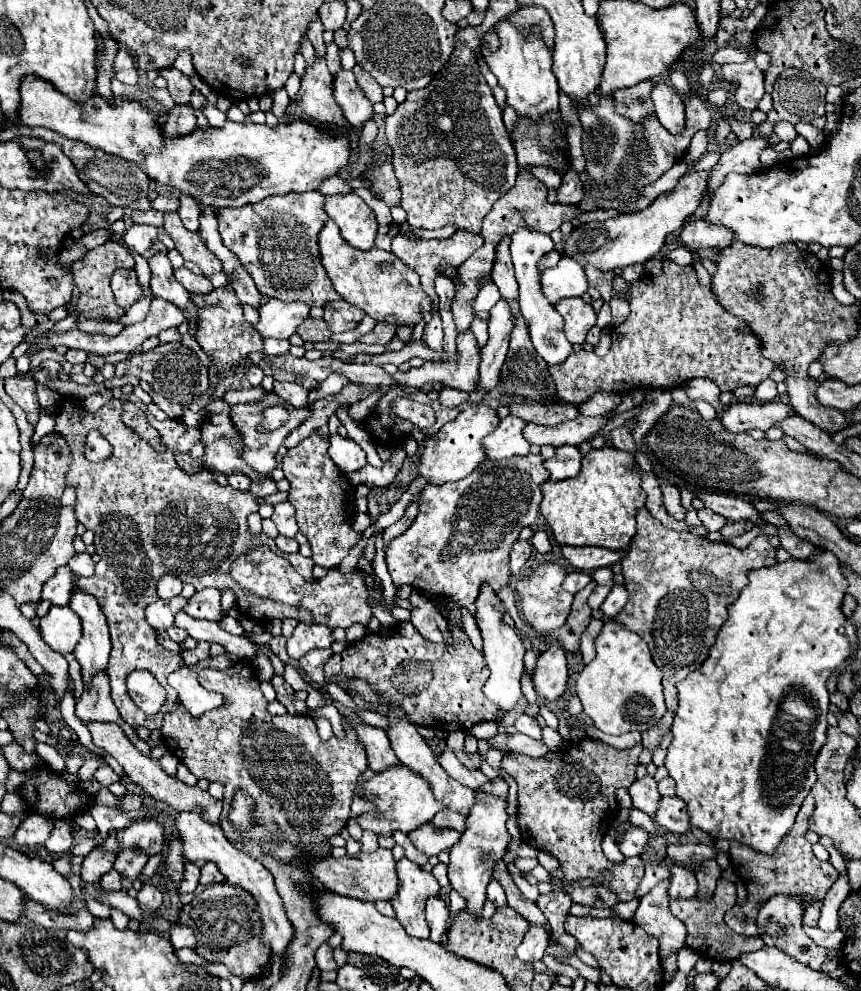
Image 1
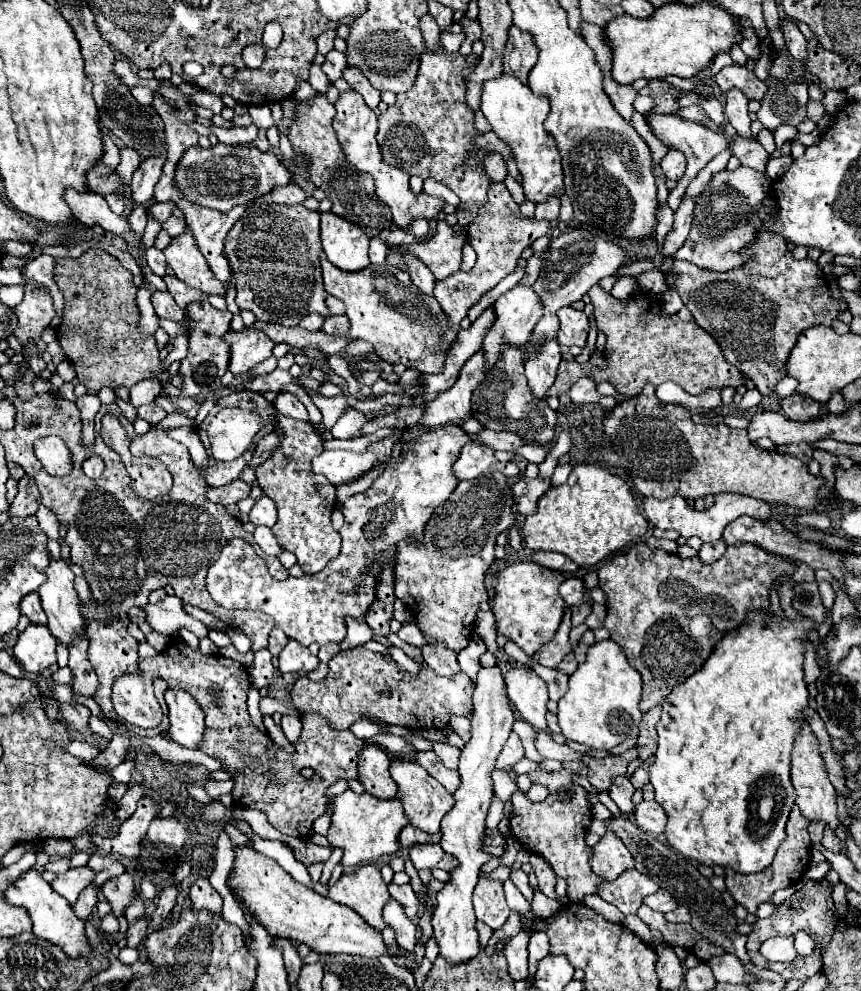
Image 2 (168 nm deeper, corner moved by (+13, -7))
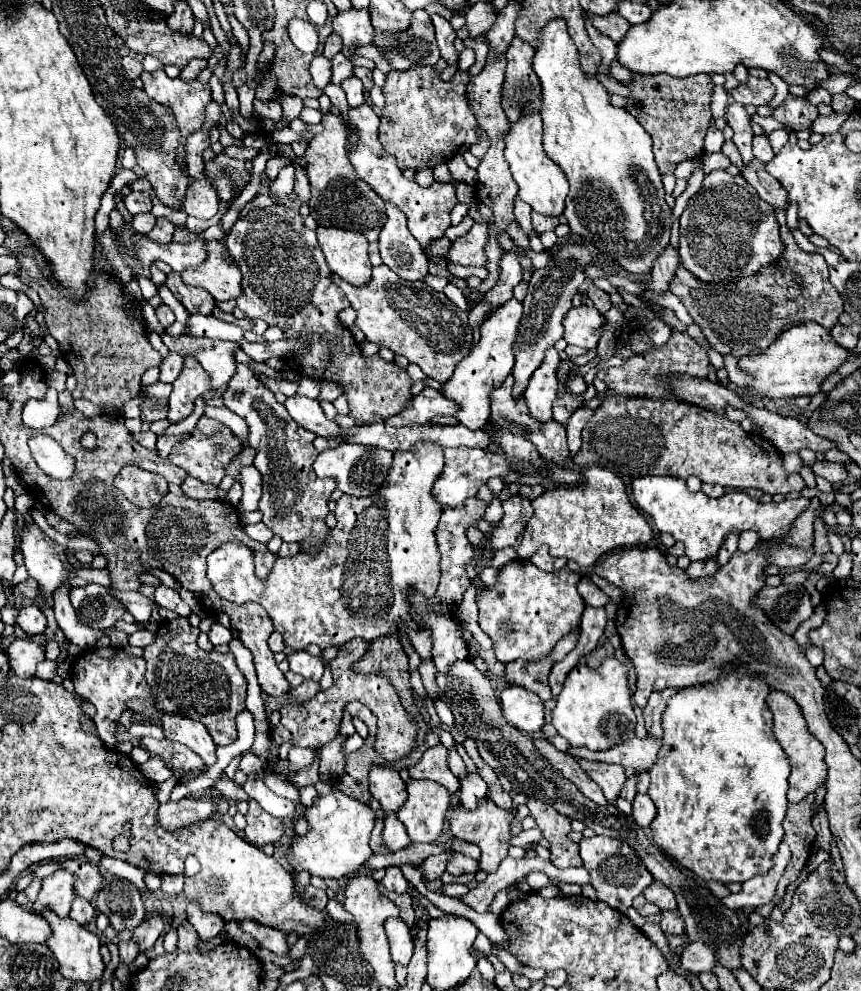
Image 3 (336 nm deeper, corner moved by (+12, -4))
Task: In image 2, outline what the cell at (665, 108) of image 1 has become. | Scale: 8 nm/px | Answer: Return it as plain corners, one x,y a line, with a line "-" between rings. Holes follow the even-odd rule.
651,112
649,118
645,118
645,120
647,120
651,132
661,140
663,146
681,150
681,152
685,154
685,158
687,158
687,170
685,170
683,178
679,180
679,184
675,186
675,190
669,194
669,200
667,200
669,208
671,208
671,210
677,210
677,208
679,208
679,202
681,202
681,198
683,198
683,194
685,194
685,190
687,190
687,184
697,176
697,172
699,172
713,156
717,156
721,150
729,148
729,142
727,142
727,138
725,138
723,134
713,132
711,128
707,128
707,126
703,126
703,124
687,122
687,120
683,120
683,118
679,118
679,116
673,116
673,114
657,114
657,112

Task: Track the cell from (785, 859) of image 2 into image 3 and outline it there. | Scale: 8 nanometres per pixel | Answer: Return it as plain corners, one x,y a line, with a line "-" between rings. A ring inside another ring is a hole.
814,795
806,797
806,801
800,803
788,803
788,813
784,819
784,841
792,849
792,859
778,883
778,895
774,897
774,901
770,905
762,905
756,909
764,917
772,913
772,909
776,907
776,899
782,899
786,895
786,887
796,881
796,877
800,875
800,871
804,869
806,861
812,855
812,845
816,837
816,831
810,825
812,803
814,803

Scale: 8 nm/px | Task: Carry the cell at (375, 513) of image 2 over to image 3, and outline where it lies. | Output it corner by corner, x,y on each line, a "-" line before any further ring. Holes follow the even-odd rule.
422,441
418,443
416,447
412,447
410,451
394,451
394,461
392,461
392,467
390,467
390,473
386,477
386,485
372,497
364,497
364,499
358,499
358,497
350,497
350,495
342,495
338,501
336,501
336,521
338,525
330,531
330,537
324,541
322,549
318,549
318,553
298,553
294,557
278,557
274,567
272,567
272,573
266,577
266,581
260,581
256,575
254,575
254,561
252,561
252,551
242,545
242,543
226,543
222,545
220,549
216,549
210,557
208,557
208,579
212,581
216,593
236,605
242,605
242,603
248,603
248,601
254,601
254,603
260,603
264,607
264,611
268,613
270,621
274,623
274,631
278,631
282,637
284,637
284,643
290,645
292,649
300,651
300,649
306,649
308,645
318,645
320,649
328,649
328,647
342,647
344,643
348,643
350,639
364,639
368,643
372,643
374,639
378,637
386,637
390,633
398,633
400,631
400,625
404,623
406,627
414,629
414,631
420,631
424,627
424,623
416,623
412,619
412,607
408,603
408,595
410,591
418,591
422,593
424,597
434,597
436,593
436,587
438,587
438,579
440,579
440,553
438,553
438,547
436,547
436,537
434,537
434,531
436,531
436,525
438,525
438,519
440,519
440,507
438,503
434,501
432,497
432,485
434,481
438,479
440,471
444,467
444,455
442,455
442,447
440,445
434,445
434,443
428,443
428,441

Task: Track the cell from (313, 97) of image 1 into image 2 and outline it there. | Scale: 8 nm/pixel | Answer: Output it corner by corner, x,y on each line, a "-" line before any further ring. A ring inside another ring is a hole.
317,94
315,98
299,102
293,122
287,128
287,138
293,144
297,154
303,154
309,160
311,182
327,192
327,198
333,202
331,212
343,216
345,220
363,228
369,238
373,238
381,230
389,230
393,226
393,218
389,216
389,208
377,200
373,192
373,176
365,176
365,172
357,172
343,154
343,148
335,136
331,120
335,116
335,106
327,100
325,94

